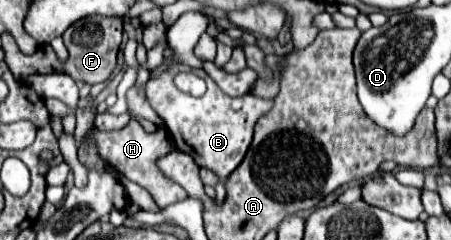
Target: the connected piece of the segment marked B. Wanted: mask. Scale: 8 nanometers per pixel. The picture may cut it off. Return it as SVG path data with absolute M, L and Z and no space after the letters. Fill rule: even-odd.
M177 65L173 69L165 71L161 77L151 79L147 83L147 97L149 97L151 107L165 121L165 125L167 125L167 129L175 141L175 147L179 151L189 153L197 165L211 169L223 181L243 161L243 157L251 145L253 127L255 127L257 119L261 115L265 115L273 105L273 101L253 97L251 93L247 93L241 99L231 99L229 95L225 95L217 87L217 83L203 69L189 69L185 65ZM181 71L191 71L191 73L199 75L201 79L205 79L207 81L207 93L197 99L197 97L191 97L191 95L179 91L175 87L173 79Z

